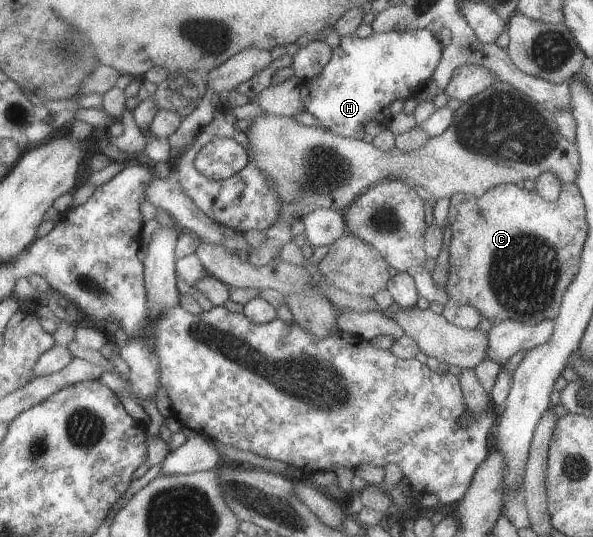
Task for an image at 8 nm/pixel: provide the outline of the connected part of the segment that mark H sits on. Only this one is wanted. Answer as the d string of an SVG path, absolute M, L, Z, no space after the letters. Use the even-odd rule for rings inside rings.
M425 29L371 32L365 38L358 38L355 34L341 36L338 47L331 50L329 62L317 76L303 82L299 92L303 109L319 121L320 127L339 136L360 140L365 134L363 126L373 121L382 108L388 108L395 100L405 101L420 93L431 79L439 58L443 57L442 50L441 44Z

